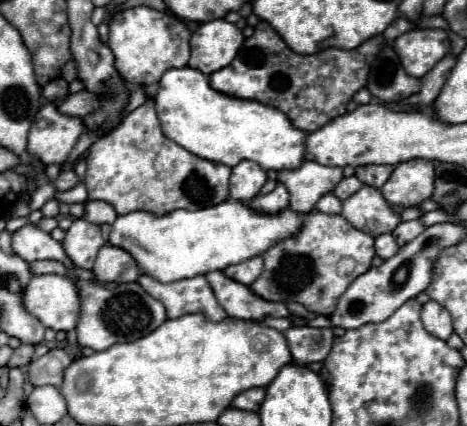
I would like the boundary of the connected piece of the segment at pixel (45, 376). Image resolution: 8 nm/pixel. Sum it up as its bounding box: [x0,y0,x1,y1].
[29,349,71,387]

